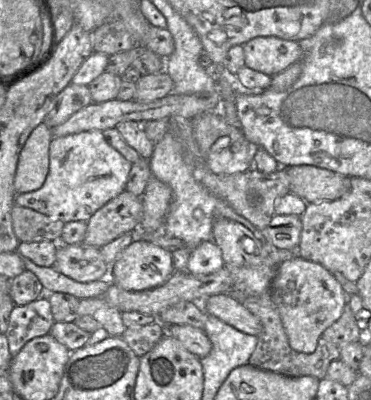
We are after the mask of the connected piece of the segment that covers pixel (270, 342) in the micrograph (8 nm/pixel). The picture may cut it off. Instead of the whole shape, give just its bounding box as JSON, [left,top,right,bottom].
[228,294,340,380]

